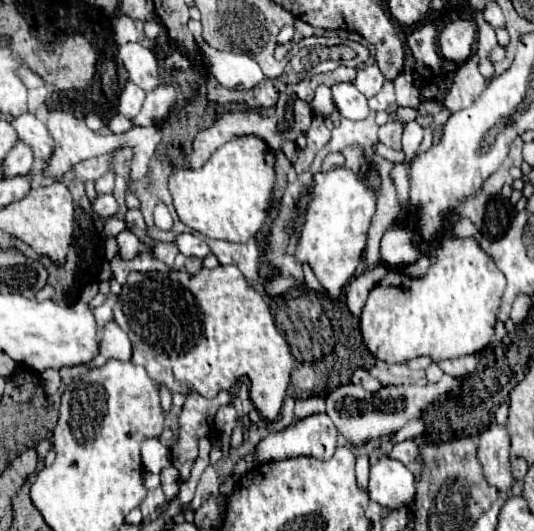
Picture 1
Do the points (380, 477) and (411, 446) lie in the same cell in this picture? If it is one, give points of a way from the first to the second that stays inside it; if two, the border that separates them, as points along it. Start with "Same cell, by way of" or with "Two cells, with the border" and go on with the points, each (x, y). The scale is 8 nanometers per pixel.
Two cells, with the border (388, 455), (395, 461), (403, 463), (403, 465), (405, 465), (405, 467), (408, 467), (417, 477)

